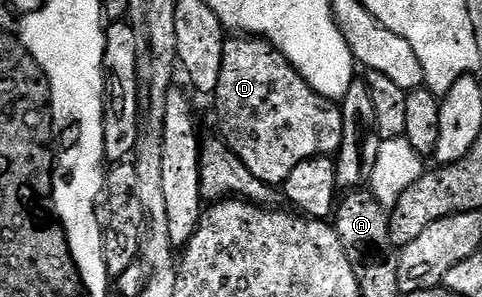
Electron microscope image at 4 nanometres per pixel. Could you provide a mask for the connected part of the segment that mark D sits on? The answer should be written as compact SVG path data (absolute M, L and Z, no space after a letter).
M260 37L226 38L225 44L223 45L223 65L219 69L219 85L215 92L215 100L216 99L217 123L221 126L221 131L219 131L220 138L224 140L226 146L239 157L239 160L243 161L247 169L249 169L259 181L272 185L284 184L285 179L291 177L291 169L295 169L295 165L299 165L308 159L313 159L316 155L336 156L337 151L341 148L341 142L343 141L343 117L341 116L340 106L338 106L334 100L325 99L319 93L315 93L315 89L311 89L311 85L307 85L304 77L290 65L287 57L283 57L283 53L279 53L279 49L272 47L266 39Z

